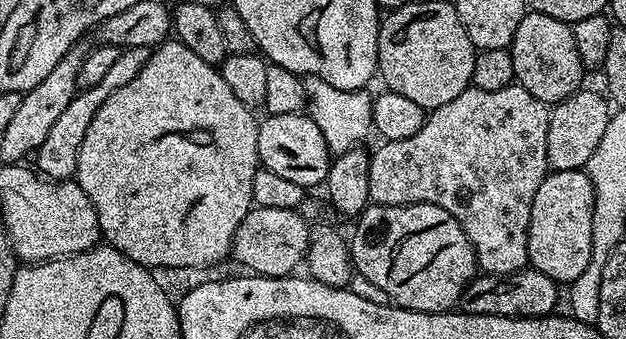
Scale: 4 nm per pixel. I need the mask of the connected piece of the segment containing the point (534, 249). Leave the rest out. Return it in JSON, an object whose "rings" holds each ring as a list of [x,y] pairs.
{"rings":[[[587,170],[552,171],[544,176],[538,193],[534,193],[534,205],[530,205],[528,262],[531,270],[546,273],[558,285],[577,279],[582,269],[590,265],[595,204],[596,191]]]}

